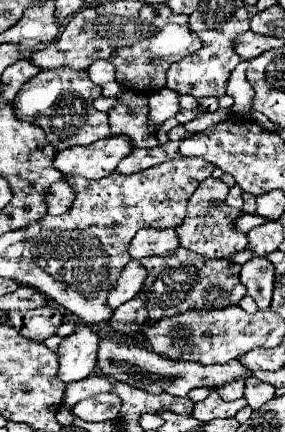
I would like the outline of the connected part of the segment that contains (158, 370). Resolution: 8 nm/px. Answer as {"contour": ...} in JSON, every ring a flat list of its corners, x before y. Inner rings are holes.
{"contour":[[100,339,98,347,98,369,106,377,114,377,116,381,126,381,128,385,134,385,138,389,146,389,148,393,170,393,170,395,188,395,190,389,194,387,218,387,224,385,226,381,236,381,236,379,246,379,254,375,250,369,246,369,238,359,224,363,224,365,198,365,198,363,184,363,184,361,170,361,164,359,150,349,146,349,138,341,118,341,118,339]]}

